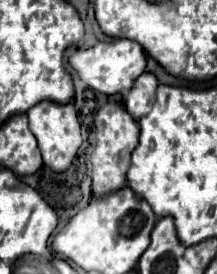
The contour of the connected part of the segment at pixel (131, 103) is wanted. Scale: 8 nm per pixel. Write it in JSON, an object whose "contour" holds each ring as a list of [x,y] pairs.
{"contour":[[[143,72],[135,80],[135,86],[131,88],[131,92],[127,94],[127,100],[125,100],[125,108],[133,116],[133,120],[139,120],[141,116],[145,116],[145,112],[149,112],[149,108],[155,102],[157,86],[159,86],[157,78],[151,72]]]}

